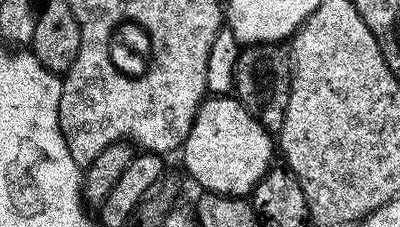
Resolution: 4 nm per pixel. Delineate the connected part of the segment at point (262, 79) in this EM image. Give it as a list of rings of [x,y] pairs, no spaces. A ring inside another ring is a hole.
[[[253,43],[245,46],[236,59],[232,74],[235,98],[269,133],[282,129],[292,92],[292,65],[289,48],[280,43]]]

